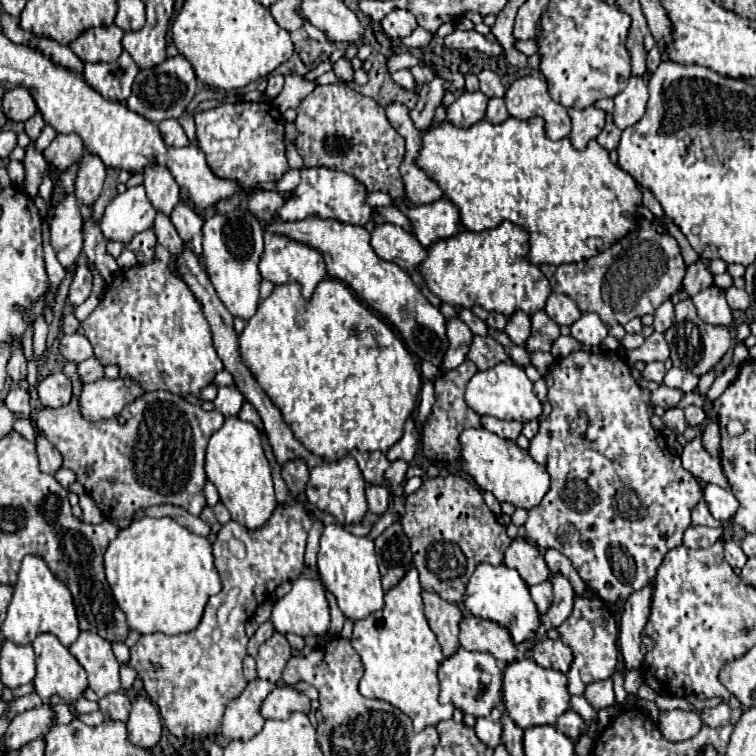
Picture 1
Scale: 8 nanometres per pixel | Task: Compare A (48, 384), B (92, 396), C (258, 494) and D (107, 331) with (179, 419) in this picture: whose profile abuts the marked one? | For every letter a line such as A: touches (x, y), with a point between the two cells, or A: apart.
A: touches (71, 392)
B: touches (104, 418)
C: touches (207, 445)
D: touches (167, 391)

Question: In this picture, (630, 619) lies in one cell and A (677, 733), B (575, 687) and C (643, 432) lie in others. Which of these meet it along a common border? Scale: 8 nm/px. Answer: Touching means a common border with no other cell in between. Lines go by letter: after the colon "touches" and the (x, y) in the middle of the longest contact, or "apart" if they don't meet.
A: apart
B: touches (617, 638)
C: touches (638, 590)

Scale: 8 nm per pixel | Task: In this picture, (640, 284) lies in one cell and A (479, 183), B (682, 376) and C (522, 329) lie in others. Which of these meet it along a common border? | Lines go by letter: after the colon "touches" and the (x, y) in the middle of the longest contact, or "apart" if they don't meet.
A: touches (606, 248)
B: apart
C: apart

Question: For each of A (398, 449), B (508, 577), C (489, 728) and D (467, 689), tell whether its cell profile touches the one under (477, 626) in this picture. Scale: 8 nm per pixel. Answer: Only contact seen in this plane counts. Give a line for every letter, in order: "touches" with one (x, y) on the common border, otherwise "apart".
A: apart
B: touches (497, 626)
C: apart
D: touches (482, 651)

